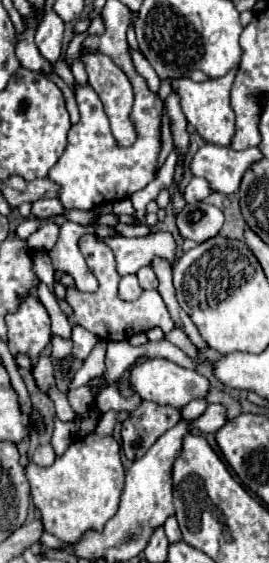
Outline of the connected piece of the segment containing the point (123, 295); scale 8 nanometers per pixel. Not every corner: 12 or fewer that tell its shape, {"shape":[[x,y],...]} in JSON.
{"shape":[[136,275],[120,279],[118,295],[124,301],[140,297]]}

